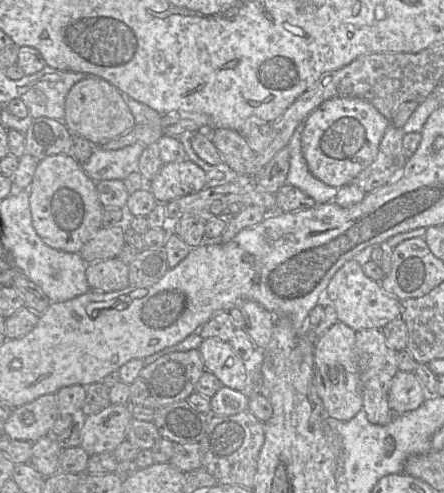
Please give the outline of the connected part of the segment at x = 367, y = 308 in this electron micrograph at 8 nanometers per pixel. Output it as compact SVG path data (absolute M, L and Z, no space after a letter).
M354 259L346 262L334 274L326 291L334 303L338 321L345 323L354 331L382 329L392 320L401 317L402 314L402 301L386 293L380 282L368 278L362 266Z

